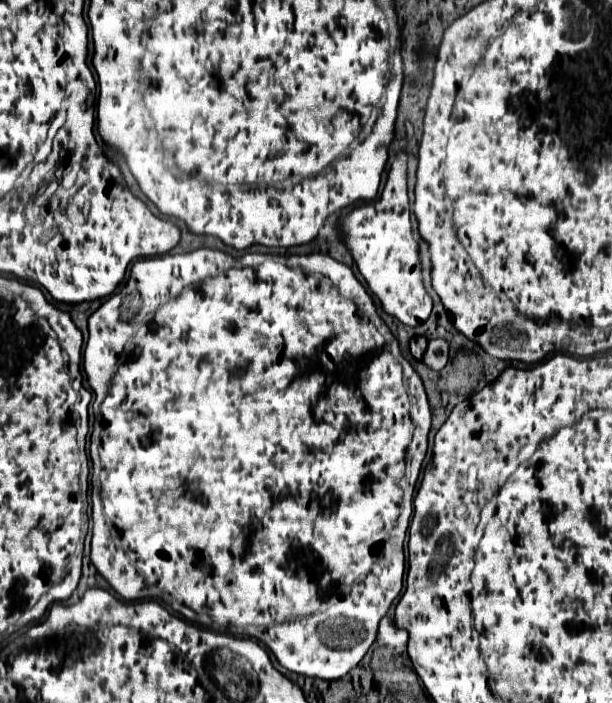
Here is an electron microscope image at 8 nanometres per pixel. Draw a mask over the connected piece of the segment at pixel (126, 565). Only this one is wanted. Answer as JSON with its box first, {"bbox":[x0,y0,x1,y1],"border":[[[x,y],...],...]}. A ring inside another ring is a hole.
{"bbox":[83,248,431,680],"border":[[[197,248],[197,250],[193,250],[193,252],[183,252],[183,254],[163,254],[163,256],[153,256],[153,258],[143,258],[143,260],[137,260],[137,262],[135,262],[135,264],[133,264],[133,268],[131,268],[131,274],[129,274],[129,278],[127,278],[127,282],[125,282],[125,286],[123,286],[123,290],[119,290],[119,292],[115,292],[115,294],[111,294],[111,296],[109,296],[109,298],[107,298],[107,300],[105,300],[105,302],[103,302],[103,304],[101,304],[101,306],[99,306],[99,308],[97,308],[97,310],[95,310],[95,312],[93,312],[93,314],[91,314],[91,318],[89,318],[89,340],[87,340],[87,346],[85,346],[85,352],[83,352],[83,368],[85,368],[85,374],[87,374],[87,382],[89,382],[89,386],[91,386],[91,390],[93,390],[93,392],[95,392],[95,402],[93,402],[93,410],[95,410],[95,416],[97,416],[97,428],[99,428],[99,438],[101,438],[101,446],[99,446],[99,456],[101,456],[101,476],[99,476],[99,490],[97,490],[97,494],[99,494],[99,495],[98,495],[98,496],[97,496],[97,495],[96,495],[96,496],[95,496],[95,495],[94,495],[94,494],[93,494],[93,495],[92,495],[92,496],[91,496],[91,505],[92,505],[92,506],[91,506],[91,509],[92,509],[92,514],[91,514],[91,517],[92,517],[92,521],[93,521],[93,528],[92,528],[92,538],[91,538],[91,562],[93,562],[93,566],[95,566],[95,568],[97,568],[97,572],[99,572],[99,574],[101,574],[101,576],[103,576],[103,578],[105,578],[105,580],[107,580],[107,582],[109,582],[109,584],[111,584],[111,586],[113,586],[113,590],[115,590],[115,592],[117,592],[117,594],[121,594],[121,596],[123,596],[123,598],[125,598],[125,600],[139,600],[139,598],[145,598],[145,600],[149,600],[149,598],[163,598],[163,604],[169,604],[169,606],[171,606],[171,608],[173,608],[173,610],[175,610],[175,612],[177,612],[177,614],[181,614],[181,616],[183,616],[183,618],[187,618],[187,620],[189,620],[189,622],[193,622],[193,624],[197,624],[197,626],[203,626],[203,628],[209,628],[209,630],[215,630],[215,632],[223,632],[223,634],[239,634],[239,636],[251,636],[251,638],[257,638],[257,640],[261,640],[261,642],[263,642],[263,644],[265,644],[265,646],[267,646],[267,648],[269,648],[269,650],[271,650],[271,652],[273,652],[273,654],[275,654],[275,656],[277,656],[277,662],[279,662],[279,664],[281,664],[281,666],[283,666],[283,668],[287,668],[287,670],[291,670],[291,672],[297,672],[297,674],[303,674],[303,676],[309,676],[309,678],[321,678],[321,680],[339,680],[339,678],[341,678],[341,676],[345,676],[345,674],[347,674],[347,672],[349,672],[349,670],[351,670],[351,668],[355,668],[355,666],[357,666],[357,664],[359,664],[359,662],[361,662],[361,660],[363,660],[363,656],[365,656],[365,654],[367,654],[367,650],[369,650],[369,648],[371,648],[371,644],[373,644],[373,642],[375,642],[375,636],[377,636],[377,626],[379,626],[379,620],[381,620],[381,618],[383,618],[383,616],[385,616],[385,614],[387,614],[387,610],[389,610],[389,606],[391,606],[391,604],[393,604],[393,600],[395,600],[395,598],[397,598],[397,596],[399,596],[399,592],[401,592],[401,586],[403,586],[403,584],[401,584],[401,582],[403,582],[403,572],[405,572],[405,566],[403,566],[403,540],[405,540],[405,538],[406,538],[406,536],[407,536],[407,535],[406,535],[406,534],[407,534],[407,532],[408,532],[408,528],[409,528],[409,524],[410,524],[410,518],[411,518],[411,517],[412,517],[412,514],[413,514],[413,494],[415,494],[415,486],[416,486],[416,484],[417,484],[417,478],[419,478],[419,472],[421,472],[421,464],[423,464],[423,460],[425,460],[425,454],[427,454],[427,436],[429,436],[429,428],[431,428],[431,410],[429,410],[429,402],[427,402],[427,396],[425,396],[425,390],[423,390],[423,382],[421,382],[421,378],[419,378],[419,376],[417,376],[417,372],[415,372],[415,370],[413,370],[413,366],[411,366],[411,364],[409,364],[409,362],[407,362],[407,360],[405,360],[405,358],[403,358],[403,356],[401,356],[401,350],[399,350],[399,344],[397,344],[397,340],[395,340],[395,338],[393,338],[393,336],[391,336],[391,332],[389,332],[389,328],[387,328],[387,326],[385,326],[385,322],[383,322],[383,320],[381,320],[381,318],[379,318],[379,314],[377,314],[377,308],[375,308],[375,304],[373,304],[373,298],[371,298],[371,296],[369,296],[369,292],[367,292],[367,290],[365,290],[365,286],[363,286],[363,284],[361,284],[361,282],[359,282],[359,280],[357,280],[357,278],[355,278],[355,274],[353,274],[353,270],[351,270],[351,268],[349,268],[349,266],[345,266],[345,264],[341,264],[341,262],[337,262],[337,260],[333,260],[333,258],[331,258],[331,256],[329,256],[329,255],[328,255],[328,254],[289,254],[289,256],[271,256],[271,254],[269,254],[269,256],[265,256],[265,254],[245,254],[245,256],[239,256],[239,258],[237,258],[237,256],[231,256],[231,254],[229,254],[229,252],[223,252],[223,250],[217,250],[217,248]],[[377,332],[379,332],[379,334],[381,334],[381,336],[379,336],[379,338],[381,338],[381,340],[383,340],[383,346],[381,346],[381,348],[377,348],[377,344],[381,344],[381,342],[379,342],[379,340],[377,340],[377,338],[375,338],[375,334],[377,334]]]}

